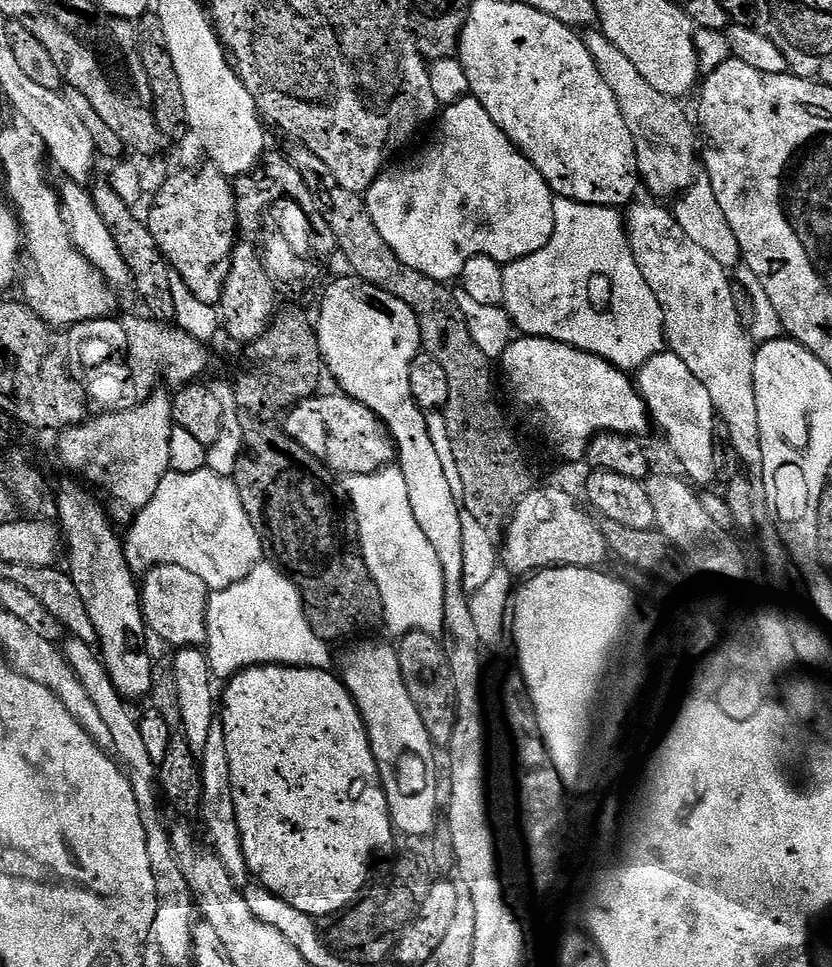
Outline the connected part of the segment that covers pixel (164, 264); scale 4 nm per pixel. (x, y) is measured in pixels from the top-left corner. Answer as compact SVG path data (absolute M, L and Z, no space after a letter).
M102 182L91 189L92 201L100 217L106 222L114 242L118 246L118 254L122 254L122 262L126 262L131 287L136 287L142 303L148 307L147 315L153 320L174 321L174 301L170 290L170 274L172 270L168 262L158 250L158 242L154 242L154 234L150 234L147 223L135 216L134 208L127 205L111 188L108 182Z

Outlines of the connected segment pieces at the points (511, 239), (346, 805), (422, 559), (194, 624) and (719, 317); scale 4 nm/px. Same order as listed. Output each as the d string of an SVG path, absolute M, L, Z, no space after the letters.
M469 94L453 104L447 105L439 113L435 128L436 137L433 138L432 145L417 160L410 161L405 168L389 167L381 172L376 177L376 181L368 187L366 193L368 213L370 218L374 218L374 226L378 226L378 234L382 234L382 238L386 238L386 246L390 246L390 250L394 250L394 254L398 254L398 258L406 266L410 266L430 278L445 282L455 281L460 275L462 266L466 266L466 262L471 256L489 256L497 260L499 264L507 266L513 264L515 260L521 260L542 250L542 246L546 246L546 242L550 242L550 234L554 234L554 193L552 187L546 182L546 178L542 178L542 174L536 169L534 162L513 144L512 139L494 122L494 118L490 118L490 114L486 114L482 102L478 102L475 96Z
M262 664L245 668L223 685L224 709L221 712L219 709L218 712L218 720L224 726L226 738L228 782L236 815L236 829L240 835L240 846L248 871L254 877L255 883L262 885L267 892L272 892L279 900L285 900L287 904L294 906L294 910L313 918L328 918L339 913L359 893L370 872L368 859L371 858L372 851L387 838L388 832L390 833L384 793L376 779L376 765L372 763L372 751L368 748L368 736L364 733L360 712L357 711L352 696L344 689L339 675L335 671L328 671L324 668L290 668L282 664Z
M389 466L386 468L379 468L376 472L366 472L366 473L355 473L349 475L347 477L348 480L348 492L346 488L346 500L347 503L350 505L350 512L351 512L351 504L352 504L352 512L356 515L356 532L360 535L360 544L358 540L358 551L361 556L364 557L364 565L368 567L370 570L370 574L372 575L372 581L376 583L376 589L378 590L378 594L380 595L380 610L382 613L382 624L384 620L384 624L386 627L389 628L390 631L396 632L395 634L403 634L405 632L425 632L426 634L430 634L431 636L439 637L441 633L444 631L444 579L442 578L441 574L441 566L438 562L438 556L434 554L434 546L430 546L429 540L426 539L426 534L422 534L422 530L418 527L418 522L414 519L414 510L410 510L410 494L406 494L406 478L402 478L402 474L400 473L399 467L396 466Z
M158 564L143 575L140 582L141 608L145 627L174 648L199 647L208 635L205 632L205 610L209 589L198 574L173 564Z
M633 203L627 209L626 231L628 241L632 243L634 258L637 259L646 282L664 309L664 339L667 347L678 358L682 358L682 362L690 366L698 382L702 382L702 386L710 390L712 407L716 409L719 419L724 420L729 427L741 465L745 469L763 469L762 438L758 426L758 398L754 382L757 345L749 335L749 329L738 318L734 296L731 294L733 277L729 269L723 268L714 258L710 258L710 254L706 254L706 250L702 250L702 246L698 246L698 242L694 242L694 238L690 238L690 234L682 230L682 226L678 226L675 215L669 209L667 212L656 204L640 203Z

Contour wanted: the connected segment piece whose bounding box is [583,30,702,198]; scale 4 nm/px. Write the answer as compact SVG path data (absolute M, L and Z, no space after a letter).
M588 30L583 33L583 38L602 78L606 78L606 86L610 86L610 90L614 90L614 98L618 98L622 118L626 118L626 127L634 138L643 187L648 187L656 196L679 197L698 179L696 167L702 164L698 152L696 156L697 125L688 121L680 105L683 103L677 97L654 90L654 86L650 86L650 82L638 74L630 58L626 58L626 54L622 54L622 50L618 50L618 46L614 46L614 42L610 42L603 32Z

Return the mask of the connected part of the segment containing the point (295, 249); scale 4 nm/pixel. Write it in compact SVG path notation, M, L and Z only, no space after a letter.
M287 155L263 157L255 170L235 177L236 223L243 239L253 244L270 274L273 284L288 284L292 292L300 292L307 280L320 272L324 259L337 251L336 239L326 226L326 218L318 210L302 174Z

